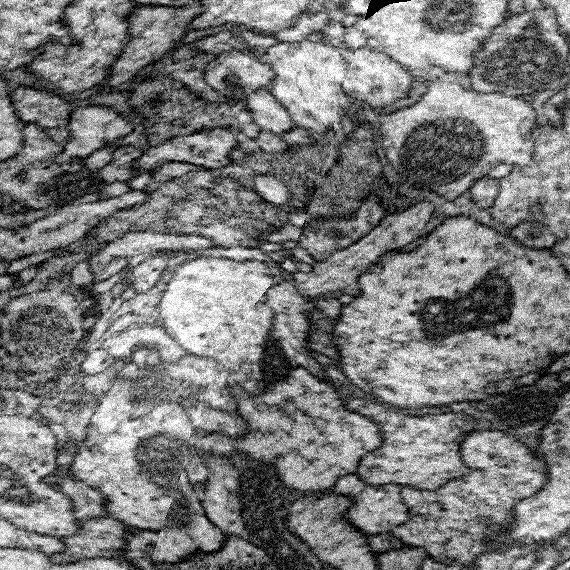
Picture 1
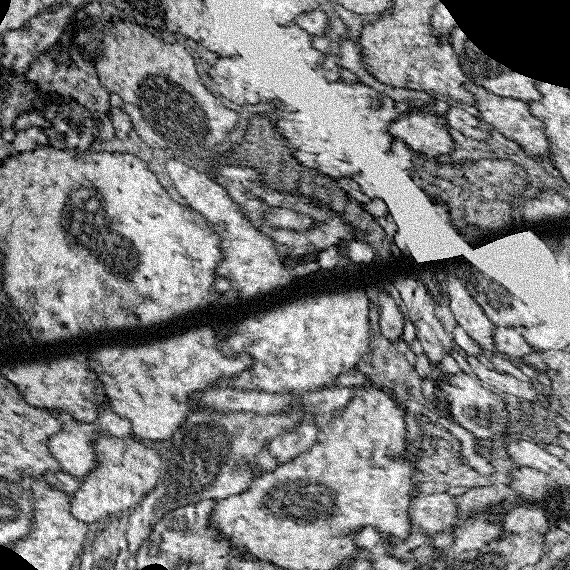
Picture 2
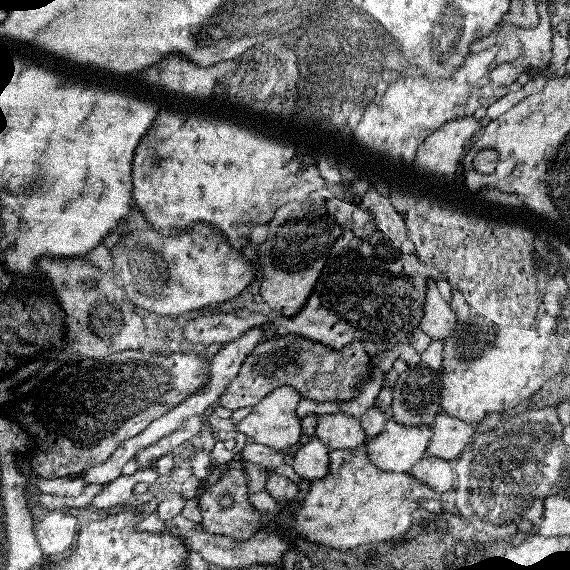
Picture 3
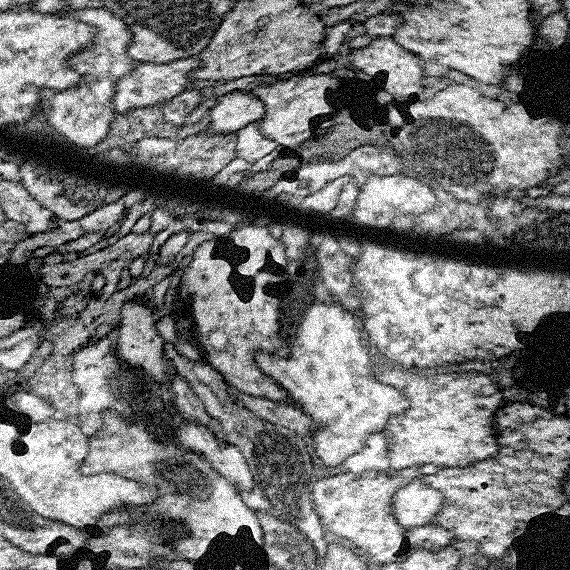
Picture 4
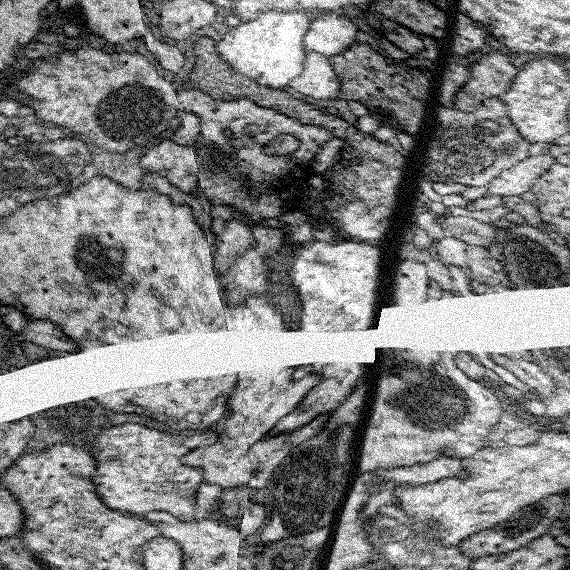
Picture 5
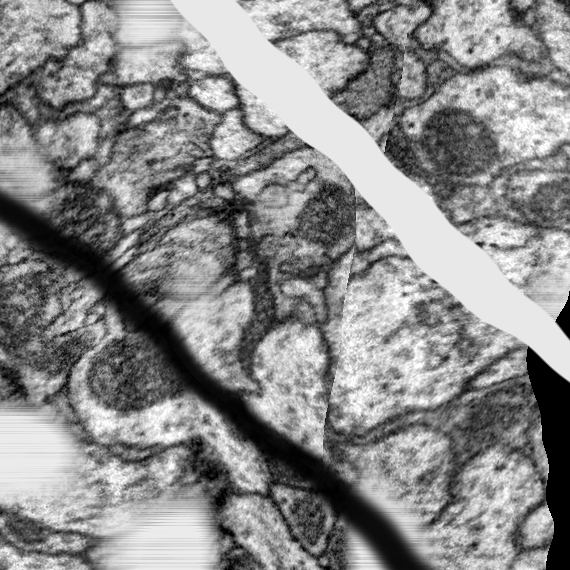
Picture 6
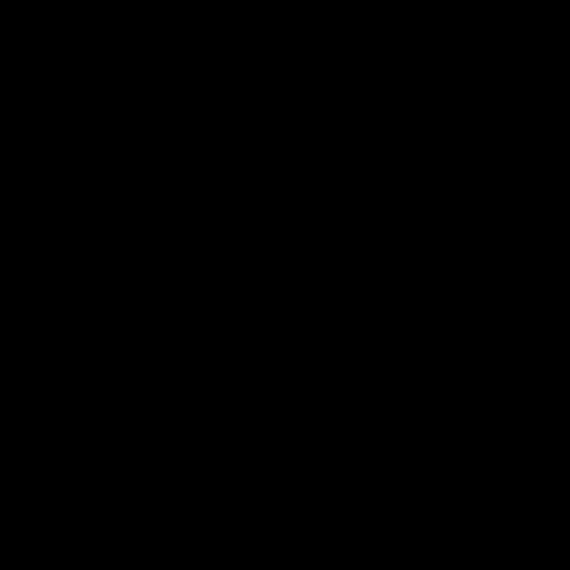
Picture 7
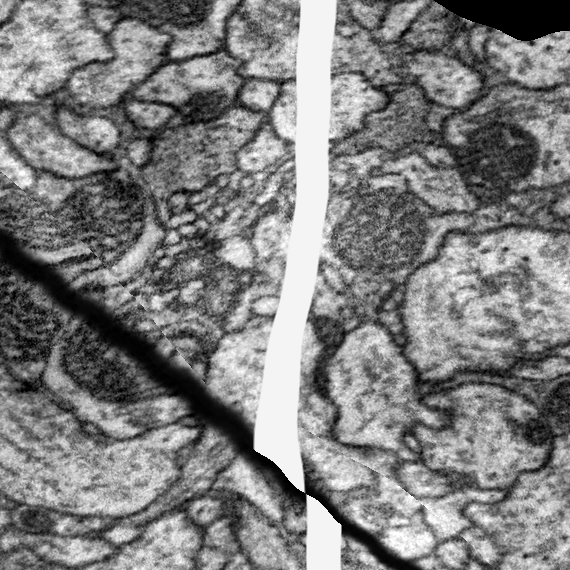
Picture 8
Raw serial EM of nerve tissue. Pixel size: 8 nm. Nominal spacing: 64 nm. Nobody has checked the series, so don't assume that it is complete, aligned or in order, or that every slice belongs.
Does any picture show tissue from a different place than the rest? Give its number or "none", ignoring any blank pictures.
3

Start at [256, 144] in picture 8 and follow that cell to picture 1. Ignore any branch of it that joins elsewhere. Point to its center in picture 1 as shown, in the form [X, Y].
[265, 113]

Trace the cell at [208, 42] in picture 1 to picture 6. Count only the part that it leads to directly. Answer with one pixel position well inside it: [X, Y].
[133, 99]

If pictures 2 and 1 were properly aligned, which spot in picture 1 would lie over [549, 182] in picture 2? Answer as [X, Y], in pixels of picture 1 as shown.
[119, 88]

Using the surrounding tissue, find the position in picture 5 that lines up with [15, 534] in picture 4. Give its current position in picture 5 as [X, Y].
[528, 534]

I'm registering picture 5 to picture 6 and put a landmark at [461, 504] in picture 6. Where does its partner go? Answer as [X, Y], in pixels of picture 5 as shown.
[72, 480]

